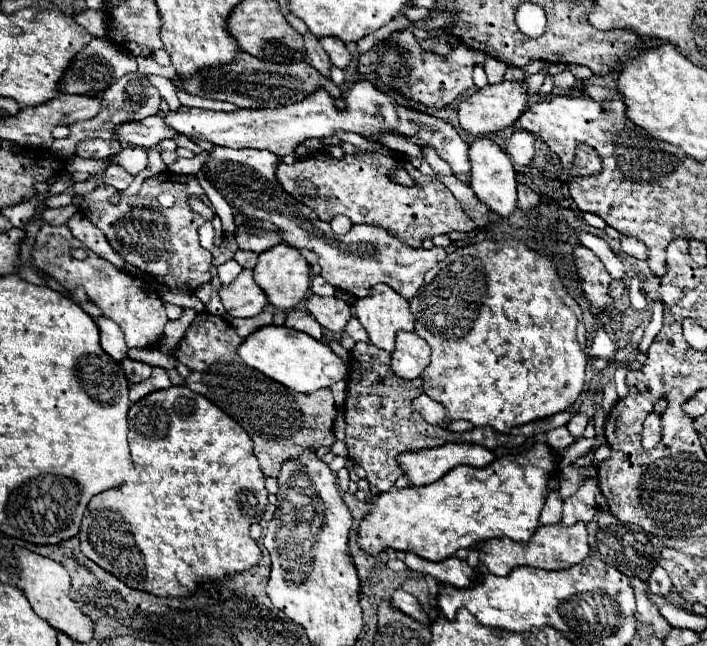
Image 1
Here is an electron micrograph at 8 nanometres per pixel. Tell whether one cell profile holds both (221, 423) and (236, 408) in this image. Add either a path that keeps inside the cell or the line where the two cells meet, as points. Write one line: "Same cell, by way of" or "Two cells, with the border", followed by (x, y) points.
Two cells, with the border (213, 404), (219, 406), (223, 412), (226, 412), (244, 429)

